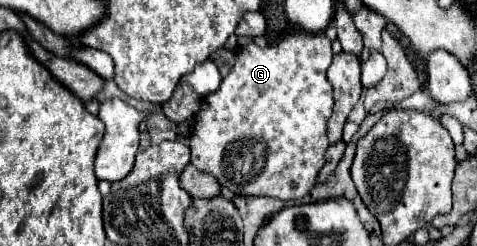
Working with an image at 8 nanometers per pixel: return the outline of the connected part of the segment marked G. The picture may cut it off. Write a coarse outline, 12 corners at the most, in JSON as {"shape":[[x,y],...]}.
{"shape":[[326,34],[240,48],[192,164],[300,200],[330,146]]}

